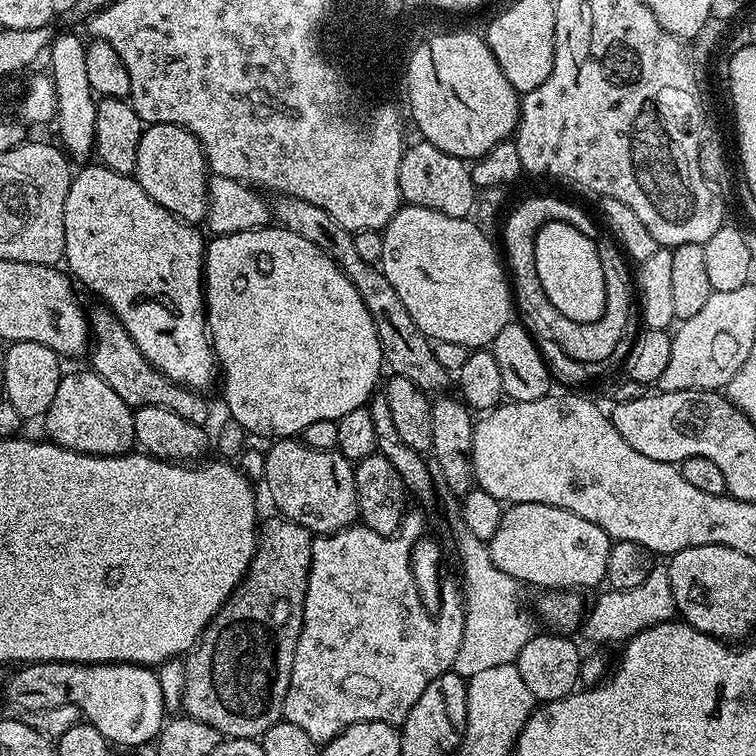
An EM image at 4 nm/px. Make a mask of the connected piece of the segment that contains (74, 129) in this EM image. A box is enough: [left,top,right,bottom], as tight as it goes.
[46,32,97,161]

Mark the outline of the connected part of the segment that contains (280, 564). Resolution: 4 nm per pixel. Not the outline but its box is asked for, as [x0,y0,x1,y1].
[183,516,314,740]

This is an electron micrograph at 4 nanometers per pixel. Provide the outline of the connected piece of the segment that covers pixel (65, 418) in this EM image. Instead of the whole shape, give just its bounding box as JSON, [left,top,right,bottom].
[42,370,136,456]

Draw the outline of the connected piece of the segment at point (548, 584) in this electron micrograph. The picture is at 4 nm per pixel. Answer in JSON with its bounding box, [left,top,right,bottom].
[486,502,614,590]

